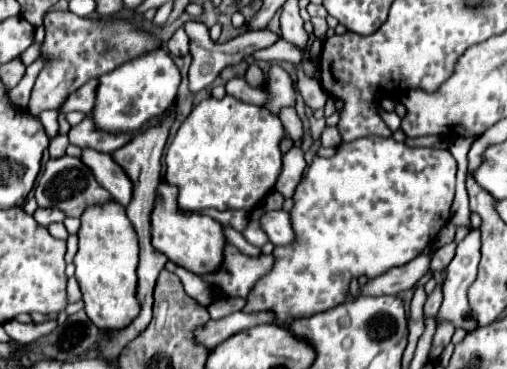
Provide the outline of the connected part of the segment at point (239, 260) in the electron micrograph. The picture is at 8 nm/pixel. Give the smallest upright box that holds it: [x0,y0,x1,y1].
[204,244,274,298]

